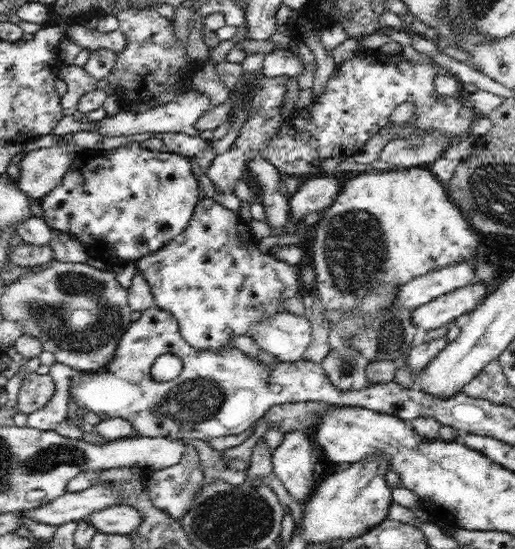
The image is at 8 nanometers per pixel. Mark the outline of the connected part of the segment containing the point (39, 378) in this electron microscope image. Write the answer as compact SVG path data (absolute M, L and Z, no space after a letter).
M26 372L16 398L18 412L30 416L32 412L40 411L50 402L54 392L55 384L49 373Z

